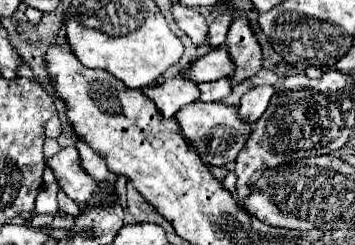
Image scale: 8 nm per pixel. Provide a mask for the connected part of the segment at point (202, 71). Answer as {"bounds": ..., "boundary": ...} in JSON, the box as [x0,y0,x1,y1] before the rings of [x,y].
{"bounds":[180,45,234,83],"boundary":[[[224,45],[202,55],[200,59],[196,59],[190,69],[180,71],[184,73],[184,77],[196,81],[196,83],[204,83],[204,81],[218,81],[222,77],[230,77],[230,73],[234,73],[234,63],[230,61],[230,53],[226,53]]]}

